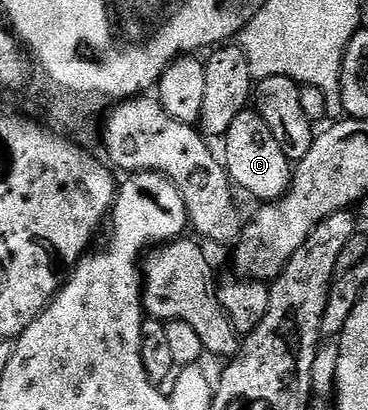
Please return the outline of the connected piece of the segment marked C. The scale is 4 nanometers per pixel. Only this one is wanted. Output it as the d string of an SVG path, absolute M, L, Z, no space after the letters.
M244 109L240 112L240 116L236 116L236 120L232 120L232 128L228 128L228 132L224 135L225 142L226 154L224 153L224 165L230 174L231 183L239 191L247 190L252 197L259 198L259 203L262 204L276 202L285 194L290 186L292 163L289 158L284 156L280 144L276 144L276 136L272 136L272 128L268 128L268 124L260 117L257 109Z

